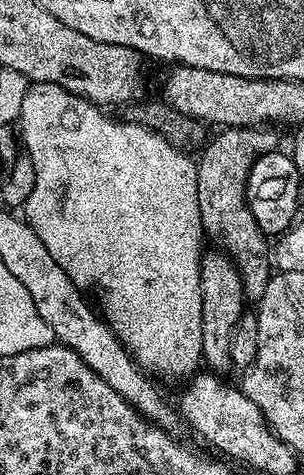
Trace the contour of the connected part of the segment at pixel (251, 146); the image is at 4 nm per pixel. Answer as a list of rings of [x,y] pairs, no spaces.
[[[232,126],[218,131],[219,134],[210,139],[203,146],[197,158],[197,204],[201,208],[201,224],[204,235],[211,238],[216,247],[228,254],[239,269],[239,275],[243,281],[244,299],[257,304],[265,292],[273,273],[273,262],[269,257],[269,238],[263,233],[257,220],[253,220],[253,212],[247,203],[247,181],[253,164],[261,156],[280,149],[279,134],[275,128],[264,128],[262,126]]]

